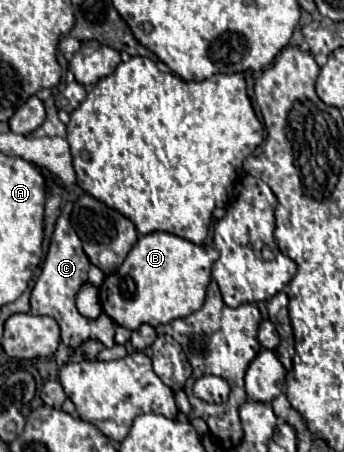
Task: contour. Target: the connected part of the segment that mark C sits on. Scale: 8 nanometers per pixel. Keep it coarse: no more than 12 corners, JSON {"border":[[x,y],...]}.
{"border":[[65,216],[57,220],[31,314],[53,316],[69,348],[111,348],[115,322],[79,314],[89,258]]}

